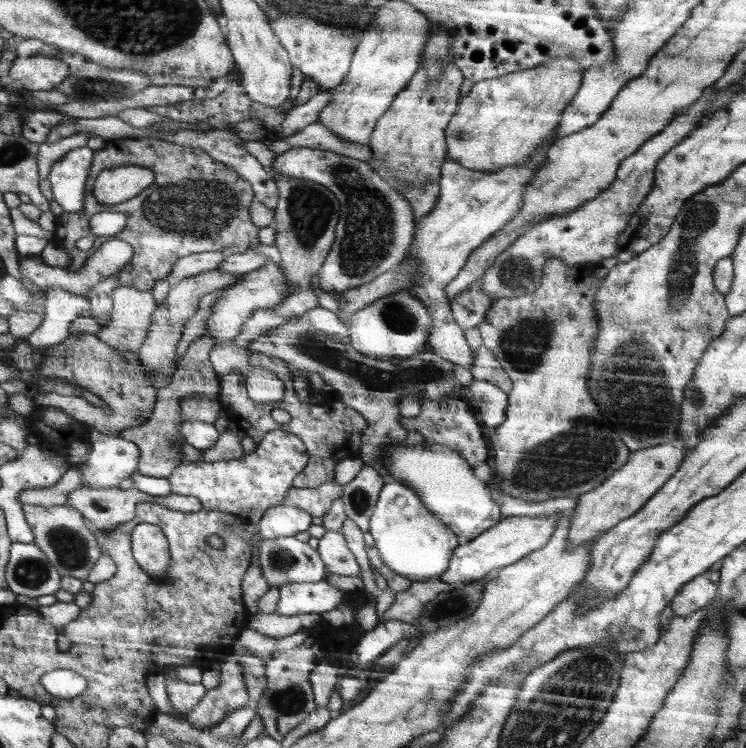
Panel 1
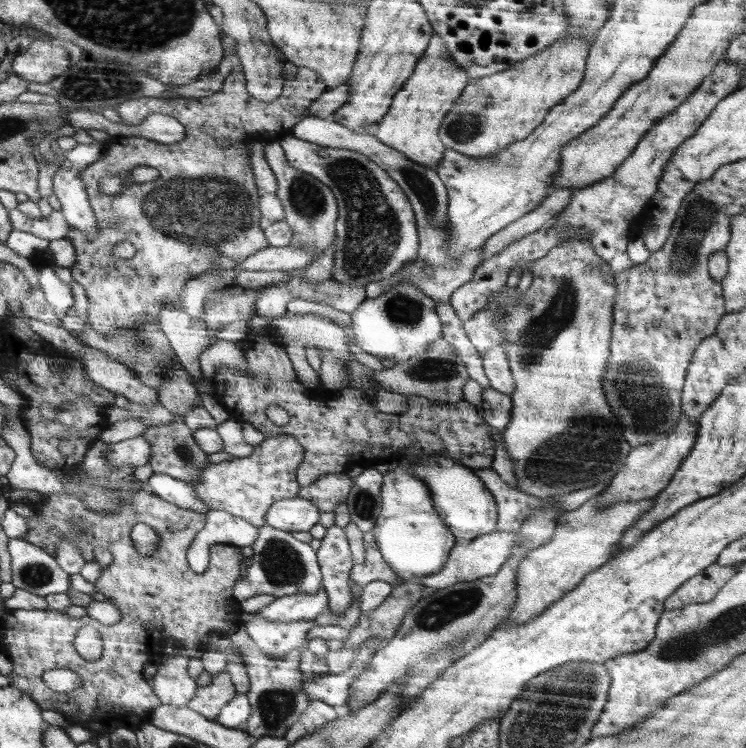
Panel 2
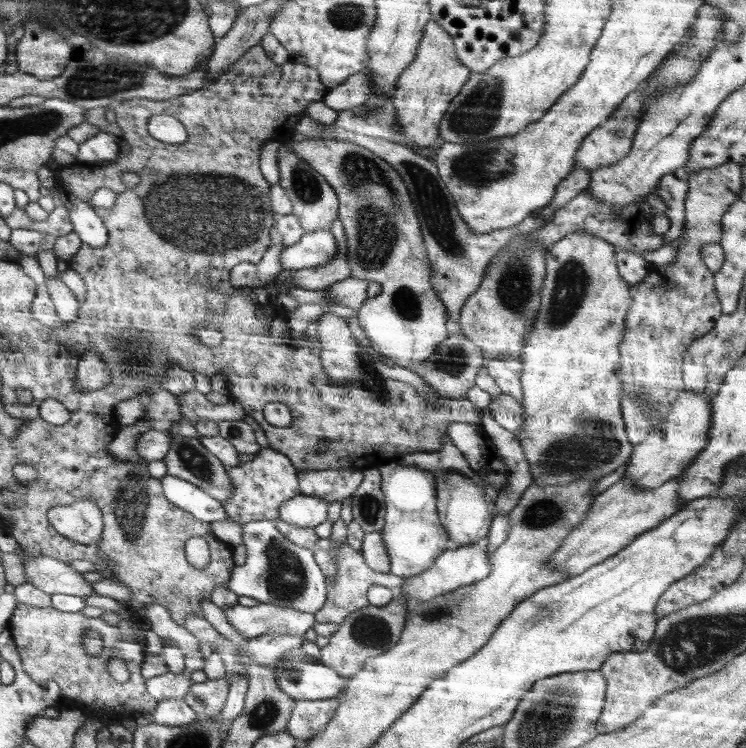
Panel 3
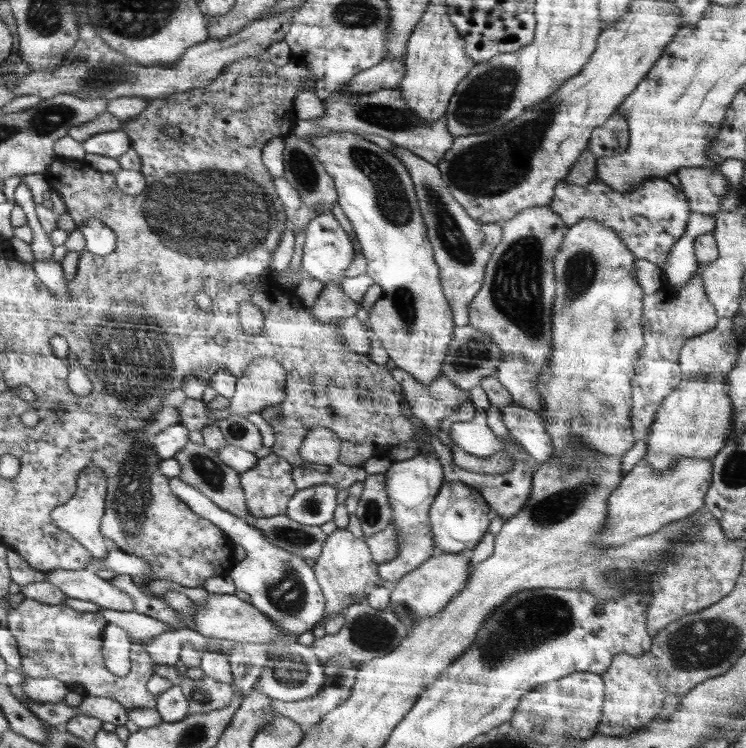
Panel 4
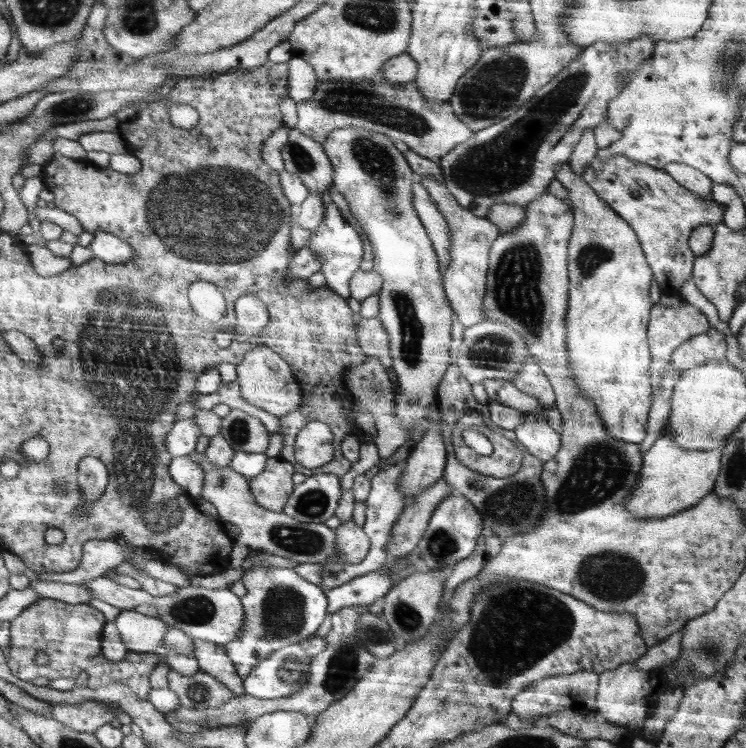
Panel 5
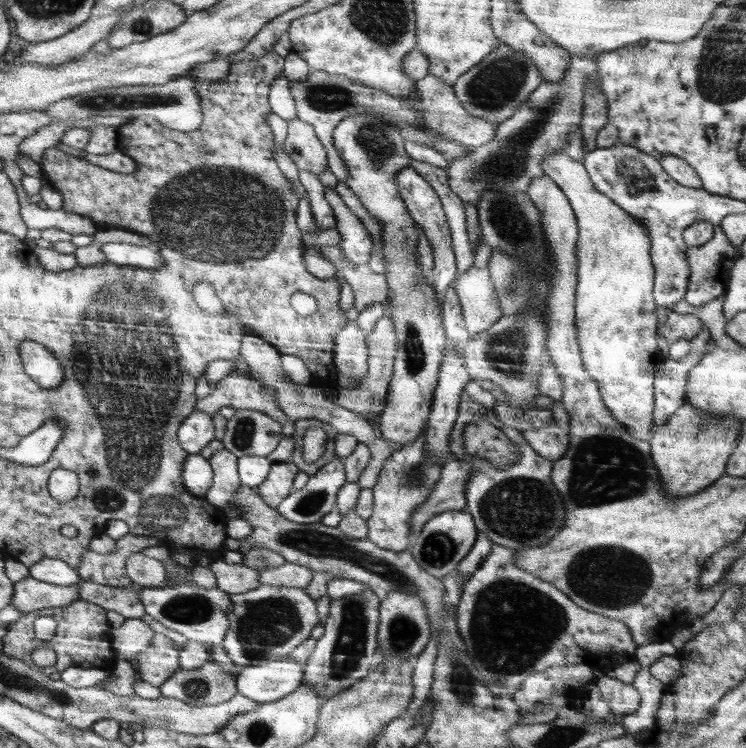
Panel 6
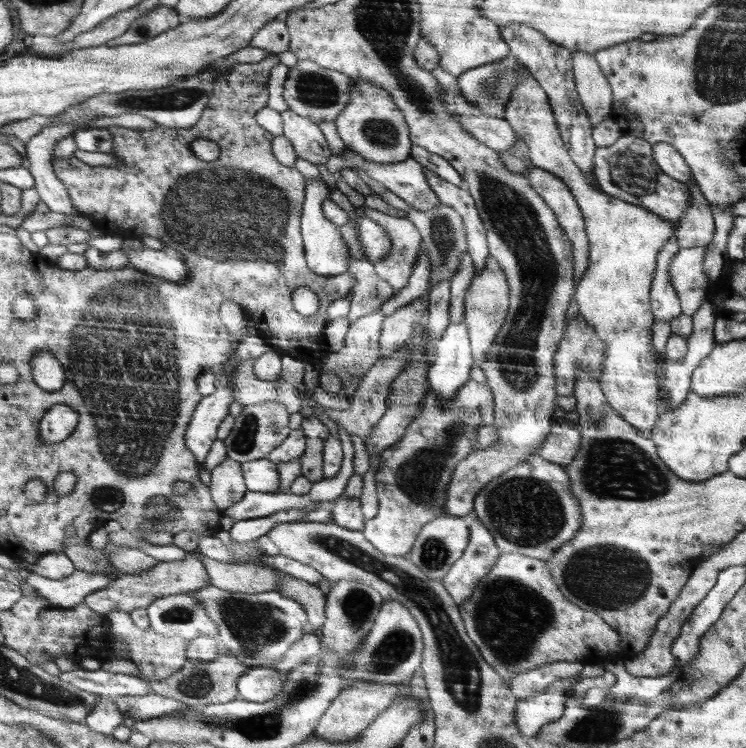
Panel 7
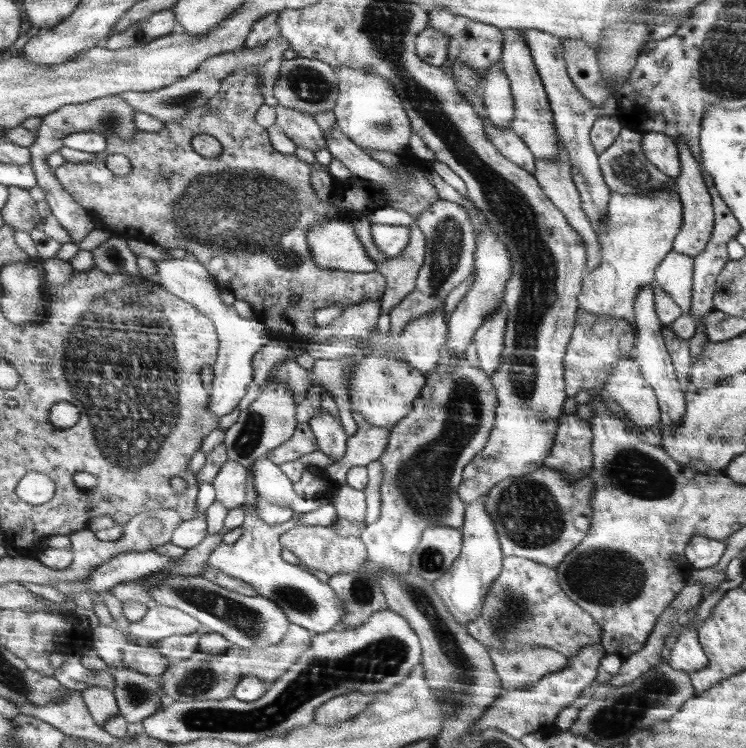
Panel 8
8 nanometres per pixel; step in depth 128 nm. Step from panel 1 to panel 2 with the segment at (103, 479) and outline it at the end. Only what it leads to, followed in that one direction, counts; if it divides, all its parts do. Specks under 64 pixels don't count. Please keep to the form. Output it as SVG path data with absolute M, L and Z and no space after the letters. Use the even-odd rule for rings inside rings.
M143 435L112 443L108 441L105 458L112 466L133 466L134 468L146 465L152 458L151 442Z

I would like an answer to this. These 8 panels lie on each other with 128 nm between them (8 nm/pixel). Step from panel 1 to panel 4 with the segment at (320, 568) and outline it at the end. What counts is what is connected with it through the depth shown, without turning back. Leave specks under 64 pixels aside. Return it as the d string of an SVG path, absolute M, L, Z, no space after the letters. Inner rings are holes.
M179 479L170 480L171 490L187 503L196 514L215 523L220 530L232 537L234 542L246 550L246 557L238 561L229 574L236 589L250 596L251 606L266 614L286 636L300 636L304 632L313 631L316 624L325 617L326 596L318 581L315 569L310 567L302 557L296 556L286 549L273 545L263 532L244 519L232 514L225 514L218 505L206 500L202 493L190 485L183 484Z

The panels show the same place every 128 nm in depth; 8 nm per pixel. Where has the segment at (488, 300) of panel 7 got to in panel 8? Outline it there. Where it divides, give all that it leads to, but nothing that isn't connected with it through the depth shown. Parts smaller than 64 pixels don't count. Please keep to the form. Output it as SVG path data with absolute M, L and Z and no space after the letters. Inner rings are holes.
M502 304L486 321L476 329L473 335L480 368L491 375L501 363L501 352L504 348L507 306Z

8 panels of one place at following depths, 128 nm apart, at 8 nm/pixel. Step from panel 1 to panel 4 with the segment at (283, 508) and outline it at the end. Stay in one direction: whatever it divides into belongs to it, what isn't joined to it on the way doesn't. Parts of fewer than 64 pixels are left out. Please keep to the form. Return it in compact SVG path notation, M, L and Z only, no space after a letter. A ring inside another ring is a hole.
M328 482L297 490L289 500L285 514L296 522L321 526L333 519L338 493Z

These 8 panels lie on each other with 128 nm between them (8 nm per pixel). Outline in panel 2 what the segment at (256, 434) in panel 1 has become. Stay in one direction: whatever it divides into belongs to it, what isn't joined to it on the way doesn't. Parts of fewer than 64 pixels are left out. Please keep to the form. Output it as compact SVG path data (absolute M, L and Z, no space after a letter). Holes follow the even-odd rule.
M271 324L269 327L265 325L265 328L254 327L254 331L251 331L247 338L238 342L244 351L245 361L248 362L248 376L224 365L213 377L212 386L215 398L225 407L230 418L251 424L266 439L290 435L301 444L304 456L297 470L297 481L301 487L314 484L324 474L345 473L354 465L361 466L363 469L374 467L377 462L388 462L394 454L400 453L406 457L436 453L459 461L473 470L490 468L495 457L495 444L492 444L488 437L484 425L485 419L479 406L468 401L445 403L432 401L421 395L410 395L406 396L409 404L406 412L386 414L372 405L367 396L351 388L340 390L334 395L334 399L328 402L310 400L308 396L304 396L302 386L296 384L296 374L278 338L278 333ZM273 404L281 406L290 415L290 420L286 424L278 426L266 416L266 410Z

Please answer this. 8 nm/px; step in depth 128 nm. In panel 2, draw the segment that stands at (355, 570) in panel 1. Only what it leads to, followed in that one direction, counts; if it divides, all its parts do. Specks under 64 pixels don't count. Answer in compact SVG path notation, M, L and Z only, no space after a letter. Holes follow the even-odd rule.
M336 525L327 528L326 535L321 539L318 561L322 567L322 589L328 596L330 613L340 617L354 601L348 584L351 570L356 566L343 528Z

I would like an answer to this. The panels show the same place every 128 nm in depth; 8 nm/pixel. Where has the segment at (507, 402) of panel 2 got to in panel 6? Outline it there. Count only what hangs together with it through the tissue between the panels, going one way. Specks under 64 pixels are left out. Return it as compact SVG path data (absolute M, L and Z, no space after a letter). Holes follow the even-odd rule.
M554 423L538 429L525 430L522 433L539 455L551 459L552 462L564 457L570 446L570 432Z

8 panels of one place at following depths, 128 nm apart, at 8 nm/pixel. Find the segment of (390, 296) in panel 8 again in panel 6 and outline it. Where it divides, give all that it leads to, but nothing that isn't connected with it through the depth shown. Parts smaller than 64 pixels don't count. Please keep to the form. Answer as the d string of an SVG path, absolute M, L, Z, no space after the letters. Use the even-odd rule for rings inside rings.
M338 182L334 191L340 195L340 198L344 201L344 204L361 220L364 228L368 231L370 238L372 238L372 243L374 243L374 248L372 248L372 256L368 260L367 265L377 273L382 273L385 271L384 261L384 251L382 251L382 223L375 216L369 214L369 212L364 208L364 205L360 202L360 199L346 187L343 182Z

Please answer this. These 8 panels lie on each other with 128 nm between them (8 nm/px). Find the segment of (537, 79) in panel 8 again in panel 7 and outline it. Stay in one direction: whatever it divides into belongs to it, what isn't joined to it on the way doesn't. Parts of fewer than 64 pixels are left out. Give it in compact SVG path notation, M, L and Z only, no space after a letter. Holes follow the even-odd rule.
M516 58L517 63L519 64L519 68L517 68L517 74L520 74L520 83L515 87L514 92L512 93L511 100L509 101L506 109L506 120L510 124L512 130L518 134L518 137L522 138L522 142L526 146L528 146L528 154L531 159L531 164L533 166L538 166L538 169L546 170L548 173L552 173L556 176L559 176L560 179L564 180L564 183L568 186L568 191L572 193L572 196L576 199L580 210L582 211L582 216L584 219L584 228L586 231L586 236L588 237L588 259L590 259L590 265L586 267L582 278L579 279L577 284L577 288L575 290L574 300L577 302L579 315L583 316L588 323L594 327L597 333L597 337L603 339L604 342L607 343L606 350L606 358L604 358L604 362L602 364L602 376L598 378L600 386L602 387L603 394L606 396L607 401L610 403L612 407L624 419L626 419L632 426L636 427L636 430L643 436L648 436L650 438L652 429L656 427L658 418L658 410L656 410L656 406L658 406L658 384L656 384L656 354L652 354L652 324L654 324L654 317L652 316L651 310L651 285L654 284L652 280L652 276L655 276L656 265L659 264L659 254L660 250L663 249L664 244L670 240L669 238L676 230L676 226L669 220L664 220L661 216L646 210L643 206L636 206L635 204L630 204L628 202L624 202L619 198L614 198L611 195L605 194L603 191L596 190L595 187L592 187L591 184L587 181L587 176L583 174L582 171L579 170L579 166L571 159L570 152L567 151L567 148L563 146L562 134L560 134L560 130L558 128L558 124L555 120L554 108L551 107L550 97L546 93L546 91L539 85L539 81L534 78L530 71L527 70L526 64L523 65L519 62L519 58Z

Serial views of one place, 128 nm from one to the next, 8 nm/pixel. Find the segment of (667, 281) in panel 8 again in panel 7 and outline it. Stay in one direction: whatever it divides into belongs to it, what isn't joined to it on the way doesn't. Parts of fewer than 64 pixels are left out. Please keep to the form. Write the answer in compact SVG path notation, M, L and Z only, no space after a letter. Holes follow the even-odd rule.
M706 247L678 251L669 266L671 283L681 304L682 314L692 316L706 297L706 288L712 283L706 270Z

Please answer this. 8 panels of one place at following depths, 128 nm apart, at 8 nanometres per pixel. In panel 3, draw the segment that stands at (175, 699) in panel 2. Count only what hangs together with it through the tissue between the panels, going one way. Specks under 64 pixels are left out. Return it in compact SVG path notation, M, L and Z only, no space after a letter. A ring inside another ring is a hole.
M188 671L165 673L147 679L148 694L159 703L167 698L184 698L190 690L191 673Z

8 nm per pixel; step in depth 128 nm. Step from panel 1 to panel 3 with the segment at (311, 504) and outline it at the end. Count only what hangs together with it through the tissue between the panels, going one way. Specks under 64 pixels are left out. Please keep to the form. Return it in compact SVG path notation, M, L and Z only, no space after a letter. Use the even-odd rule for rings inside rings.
M350 468L307 470L298 472L297 475L301 494L321 498L329 504L342 502L353 495L363 479L363 471Z

